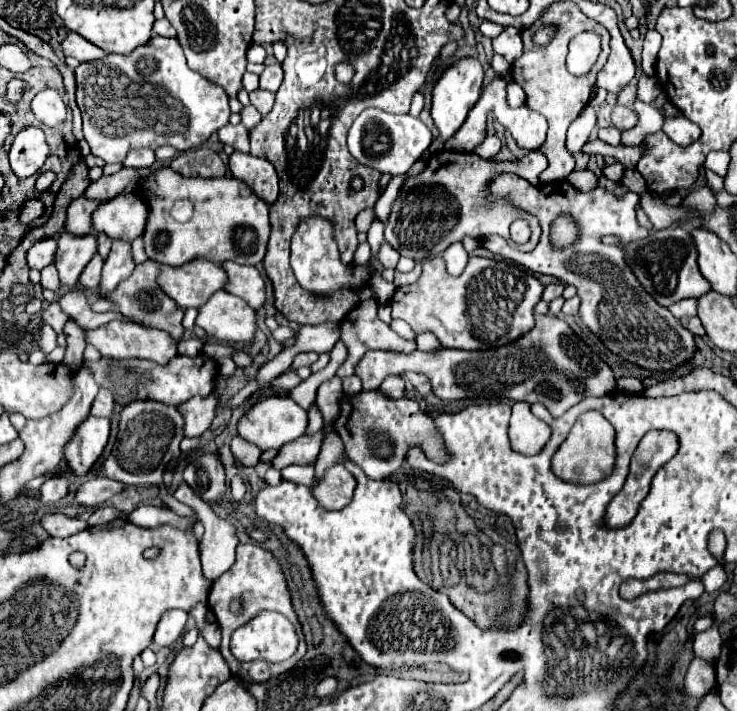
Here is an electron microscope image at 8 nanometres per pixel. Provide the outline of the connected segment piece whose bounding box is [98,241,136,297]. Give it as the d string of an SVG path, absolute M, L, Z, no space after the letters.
M116 241L112 243L112 251L104 263L102 271L102 281L100 281L100 297L104 297L108 291L114 291L116 285L132 275L134 269L134 259L132 259L132 247L126 241Z

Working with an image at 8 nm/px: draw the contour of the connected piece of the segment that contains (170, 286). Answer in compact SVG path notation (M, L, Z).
M196 259L182 267L160 265L158 283L182 309L198 309L204 301L208 301L208 297L212 297L212 293L224 289L228 279L220 265L206 259Z

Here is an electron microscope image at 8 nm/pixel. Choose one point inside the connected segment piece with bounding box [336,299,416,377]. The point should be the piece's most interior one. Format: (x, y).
(362, 331)

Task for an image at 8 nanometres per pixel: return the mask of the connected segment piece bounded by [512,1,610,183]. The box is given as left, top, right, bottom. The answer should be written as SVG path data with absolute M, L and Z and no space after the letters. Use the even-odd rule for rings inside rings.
M569 1L552 4L542 19L546 23L550 23L550 25L556 25L556 33L554 33L552 41L548 45L544 45L544 47L538 47L534 43L534 33L536 33L536 29L540 25L528 27L522 33L524 53L522 53L520 59L514 61L514 65L512 65L512 77L526 91L526 105L530 109L542 113L548 119L548 139L546 139L546 143L540 149L548 157L548 169L540 175L540 179L542 179L542 183L552 183L552 181L562 181L564 177L568 177L574 171L574 157L566 149L566 129L582 113L582 109L590 101L592 85L595 85L597 74L603 69L610 53L610 34L599 23L592 21L588 17L584 17L578 11L578 7ZM592 29L596 29L596 32L603 37L603 53L600 54L588 75L574 77L566 69L568 43L570 43L570 39L574 35L578 35L582 31L592 31Z

